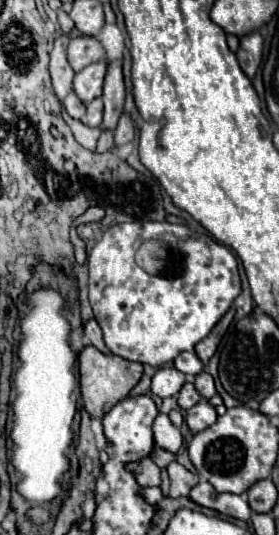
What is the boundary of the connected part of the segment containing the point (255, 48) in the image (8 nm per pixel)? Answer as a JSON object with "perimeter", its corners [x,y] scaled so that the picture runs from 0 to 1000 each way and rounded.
{"perimeter":[[[896,62],[896,69],[860,69],[860,88],[846,103],[867,133],[903,148],[939,114],[939,65]]]}

